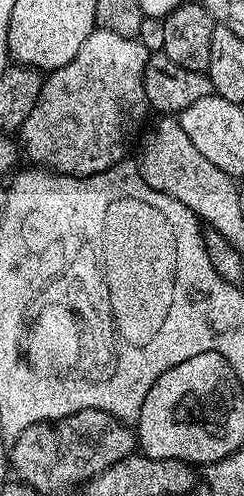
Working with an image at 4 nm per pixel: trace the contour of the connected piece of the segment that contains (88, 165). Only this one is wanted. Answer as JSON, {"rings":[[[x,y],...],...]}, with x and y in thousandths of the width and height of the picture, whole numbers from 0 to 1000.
{"rings":[[[389,56],[357,81],[340,81],[340,97],[307,105],[307,121],[291,129],[258,129],[258,137],[213,143],[172,163],[160,202],[143,202],[143,218],[127,218],[127,234],[94,242],[78,264],[78,294],[123,319],[123,329],[238,351],[307,351],[361,355],[414,351],[488,327],[516,325],[529,292],[566,284],[594,246],[594,179],[586,177],[586,145],[615,103],[594,101],[578,81],[508,77],[471,65]]]}

